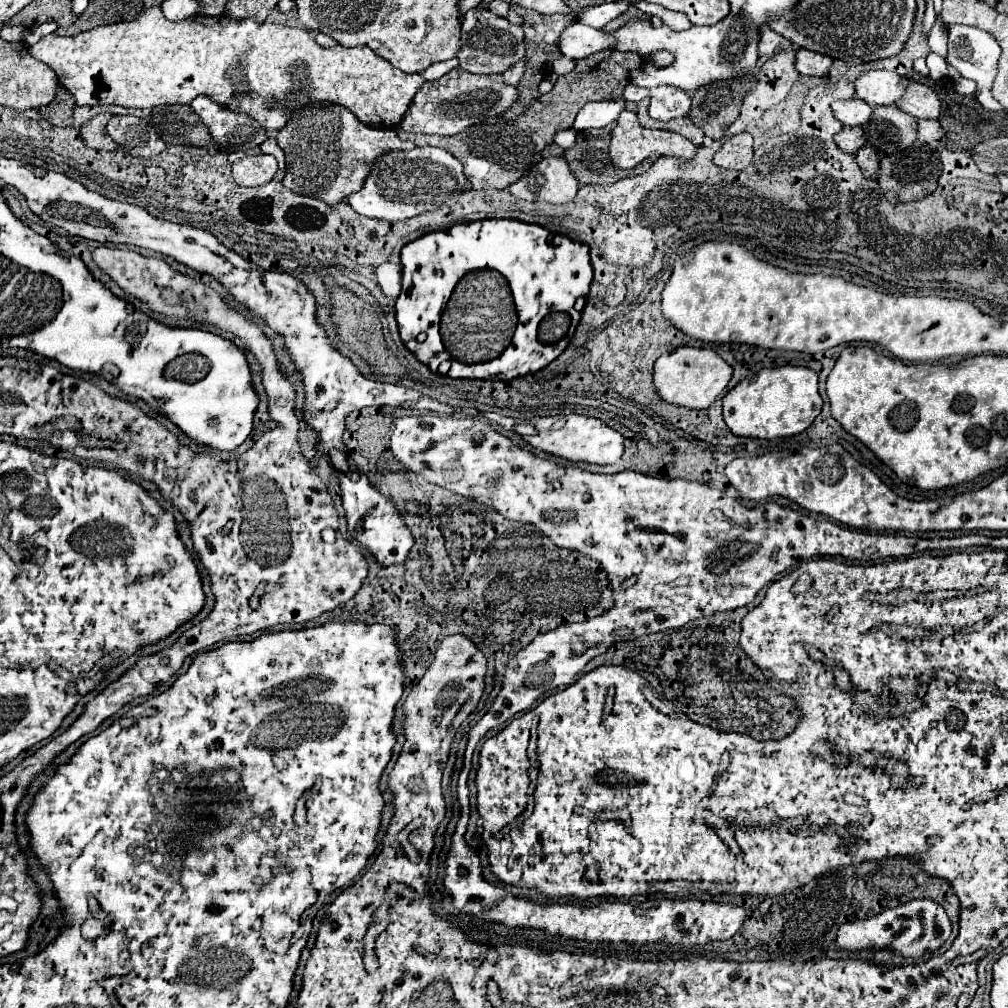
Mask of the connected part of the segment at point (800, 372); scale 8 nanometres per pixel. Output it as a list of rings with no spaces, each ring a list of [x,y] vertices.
[[[809,367],[761,369],[745,377],[723,397],[723,419],[727,427],[741,437],[779,439],[805,431],[821,413],[823,399],[817,391],[817,373]]]

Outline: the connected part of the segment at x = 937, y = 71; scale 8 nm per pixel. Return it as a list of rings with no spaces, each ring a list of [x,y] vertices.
[[[933,54],[933,56],[929,56],[929,58],[926,59],[926,64],[929,69],[929,76],[933,80],[939,80],[948,76],[948,65],[946,61],[944,59],[940,59],[938,55]]]

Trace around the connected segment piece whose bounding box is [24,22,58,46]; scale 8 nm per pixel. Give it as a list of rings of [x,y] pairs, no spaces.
[[[47,22],[39,25],[35,29],[31,29],[25,34],[25,42],[31,46],[40,41],[43,37],[56,31],[58,24],[56,22]]]

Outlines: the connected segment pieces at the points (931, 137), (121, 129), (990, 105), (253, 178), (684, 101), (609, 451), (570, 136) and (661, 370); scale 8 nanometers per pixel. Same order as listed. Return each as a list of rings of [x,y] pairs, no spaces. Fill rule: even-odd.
[[[919,119],[917,121],[917,137],[921,143],[933,143],[939,141],[943,137],[943,129],[939,125],[939,121],[931,121],[931,119]]]
[[[115,115],[107,123],[107,133],[121,149],[129,151],[133,157],[159,155],[167,147],[145,119],[133,115]]]
[[[951,25],[949,27],[949,41],[947,41],[947,63],[951,67],[955,67],[959,71],[961,77],[965,79],[973,79],[977,83],[977,91],[975,97],[977,101],[989,109],[989,111],[1001,111],[1003,107],[993,99],[991,95],[991,85],[997,73],[997,61],[1001,55],[1001,47],[995,41],[995,37],[987,31],[981,31],[977,27],[969,27],[969,25]]]
[[[251,155],[233,163],[233,179],[243,187],[269,183],[277,173],[277,161],[271,155]]]
[[[655,87],[649,91],[649,115],[657,121],[671,121],[673,117],[687,115],[691,97],[679,87]]]
[[[555,415],[555,417],[535,417],[531,419],[535,427],[533,435],[523,437],[531,447],[547,451],[567,461],[587,461],[597,465],[613,465],[623,455],[623,435],[599,419],[585,415]]]
[[[563,129],[563,131],[557,131],[555,133],[555,143],[563,149],[569,149],[573,143],[575,143],[575,131],[573,129]]]
[[[679,347],[673,353],[661,355],[655,361],[655,387],[663,401],[675,403],[689,409],[707,409],[717,395],[727,387],[731,381],[733,369],[727,361],[723,361],[713,349],[693,349],[693,347]]]

